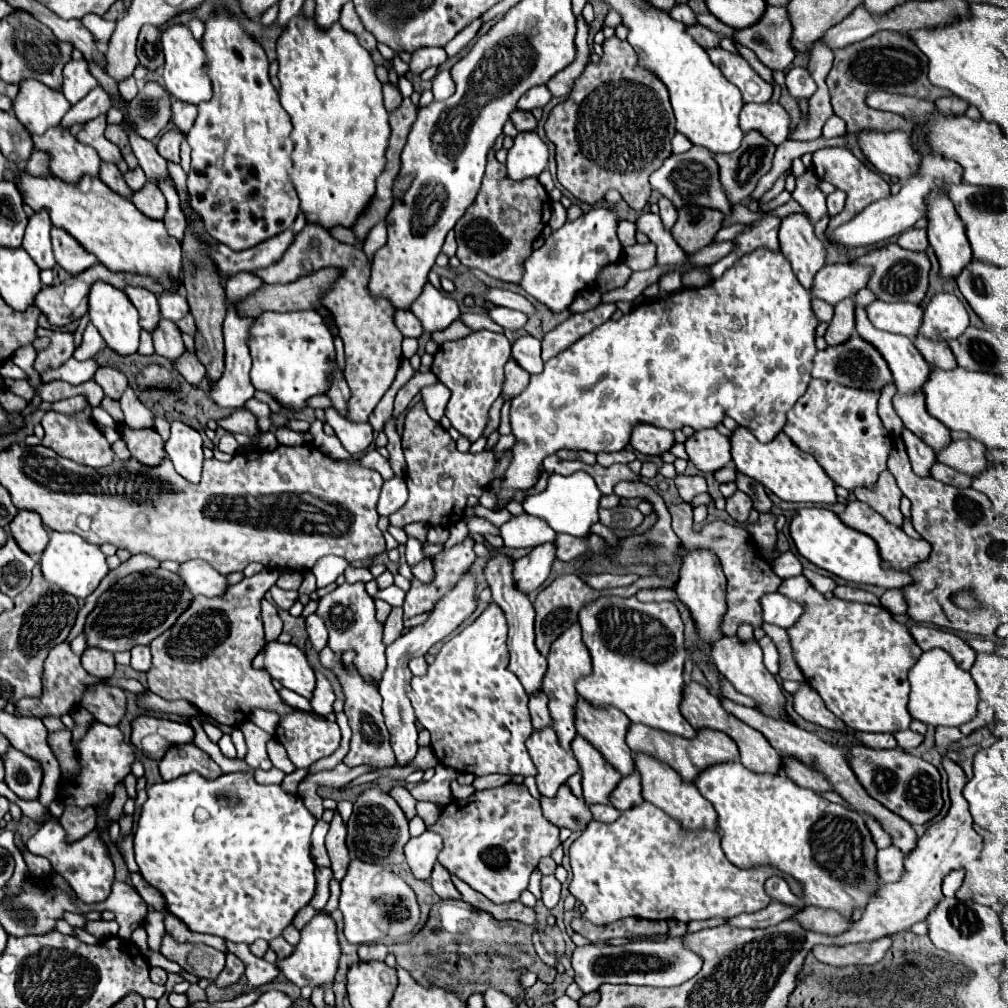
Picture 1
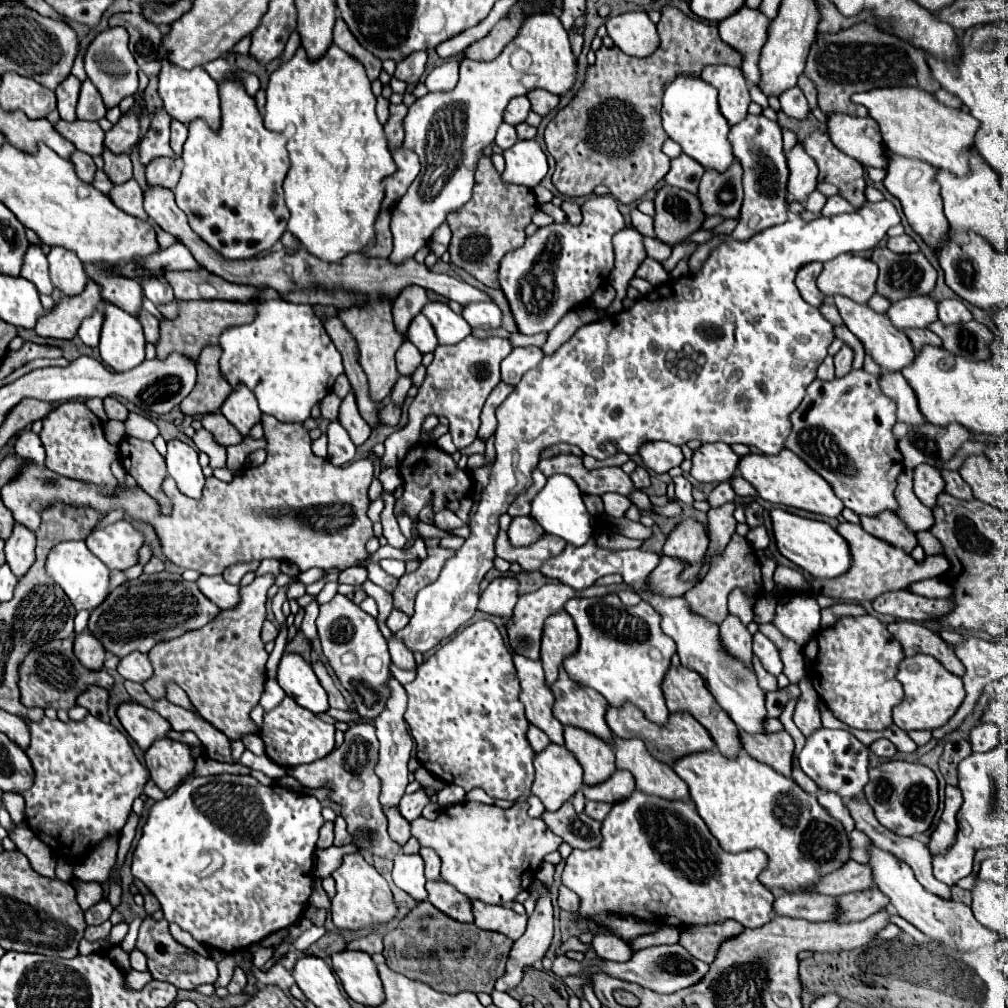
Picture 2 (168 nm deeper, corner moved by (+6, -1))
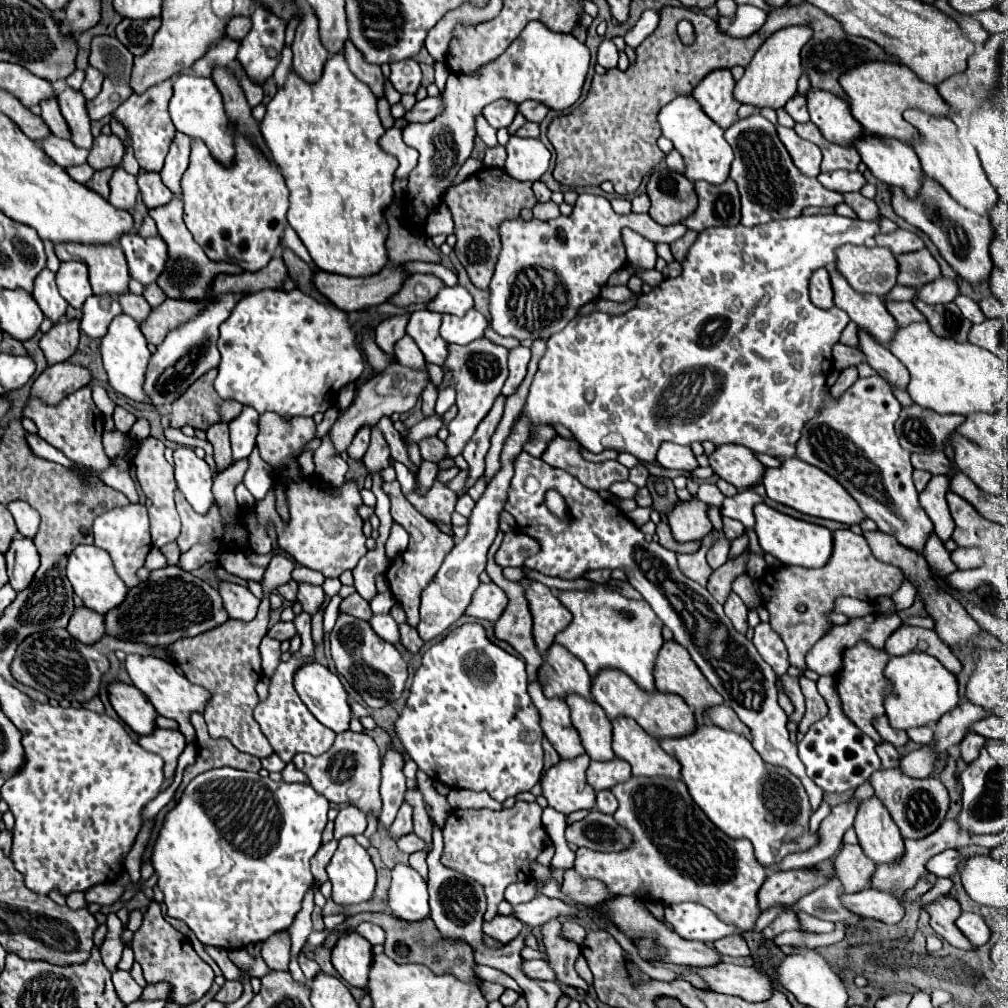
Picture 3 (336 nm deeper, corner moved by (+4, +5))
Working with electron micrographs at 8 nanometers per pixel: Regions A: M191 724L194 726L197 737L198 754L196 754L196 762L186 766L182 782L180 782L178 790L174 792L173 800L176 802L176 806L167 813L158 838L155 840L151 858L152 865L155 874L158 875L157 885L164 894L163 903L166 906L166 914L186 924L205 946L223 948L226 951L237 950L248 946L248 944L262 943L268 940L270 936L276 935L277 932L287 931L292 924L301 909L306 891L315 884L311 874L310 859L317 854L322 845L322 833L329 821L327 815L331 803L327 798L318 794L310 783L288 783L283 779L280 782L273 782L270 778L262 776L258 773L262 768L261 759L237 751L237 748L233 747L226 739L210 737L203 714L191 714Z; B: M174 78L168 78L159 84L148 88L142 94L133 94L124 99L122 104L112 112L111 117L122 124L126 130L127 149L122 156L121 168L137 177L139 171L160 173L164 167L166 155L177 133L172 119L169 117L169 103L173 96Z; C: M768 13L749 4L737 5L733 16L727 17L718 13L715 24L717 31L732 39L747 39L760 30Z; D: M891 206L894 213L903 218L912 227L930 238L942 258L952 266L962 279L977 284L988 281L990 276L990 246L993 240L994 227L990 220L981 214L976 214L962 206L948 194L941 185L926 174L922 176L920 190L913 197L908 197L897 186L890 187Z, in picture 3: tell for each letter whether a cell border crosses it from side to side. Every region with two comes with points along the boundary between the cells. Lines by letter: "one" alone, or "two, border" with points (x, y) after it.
A: two, border (257, 773), (229, 766), (208, 769), (196, 775), (187, 784), (177, 803)
B: two, border (127, 131), (133, 148), (133, 155), (140, 168)
C: one
D: one

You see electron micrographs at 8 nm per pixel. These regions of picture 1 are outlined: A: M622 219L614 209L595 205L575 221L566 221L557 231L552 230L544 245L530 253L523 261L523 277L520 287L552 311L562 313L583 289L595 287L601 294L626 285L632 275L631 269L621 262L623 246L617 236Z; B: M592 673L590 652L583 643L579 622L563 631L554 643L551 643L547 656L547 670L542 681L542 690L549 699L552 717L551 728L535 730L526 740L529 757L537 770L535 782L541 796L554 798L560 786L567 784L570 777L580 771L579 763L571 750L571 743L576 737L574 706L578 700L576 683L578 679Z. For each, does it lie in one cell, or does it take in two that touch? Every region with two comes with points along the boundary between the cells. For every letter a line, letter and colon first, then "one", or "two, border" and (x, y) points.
A: two, border (620, 262), (606, 266), (600, 272), (595, 286)
B: two, border (550, 728), (555, 732), (559, 744), (564, 749), (570, 750)

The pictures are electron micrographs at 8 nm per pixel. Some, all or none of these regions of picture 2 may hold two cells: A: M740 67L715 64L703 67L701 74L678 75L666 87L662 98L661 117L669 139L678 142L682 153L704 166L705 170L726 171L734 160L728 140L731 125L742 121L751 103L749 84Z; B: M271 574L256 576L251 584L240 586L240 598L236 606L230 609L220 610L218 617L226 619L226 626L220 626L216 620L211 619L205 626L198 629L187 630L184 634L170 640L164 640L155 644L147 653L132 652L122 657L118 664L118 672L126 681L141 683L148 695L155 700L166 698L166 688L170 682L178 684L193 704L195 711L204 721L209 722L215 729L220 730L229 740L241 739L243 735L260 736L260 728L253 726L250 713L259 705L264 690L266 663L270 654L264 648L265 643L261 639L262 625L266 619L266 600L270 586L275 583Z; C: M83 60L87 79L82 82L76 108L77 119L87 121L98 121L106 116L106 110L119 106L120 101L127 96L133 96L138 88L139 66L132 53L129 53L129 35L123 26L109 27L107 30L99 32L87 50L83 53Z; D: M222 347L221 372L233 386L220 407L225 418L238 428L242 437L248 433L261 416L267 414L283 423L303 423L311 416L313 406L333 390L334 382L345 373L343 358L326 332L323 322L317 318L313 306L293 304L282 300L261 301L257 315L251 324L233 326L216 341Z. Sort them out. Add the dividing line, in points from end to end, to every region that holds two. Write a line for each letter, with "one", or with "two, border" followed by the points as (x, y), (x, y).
A: two, border (698, 75), (717, 90), (717, 104), (720, 107), (721, 113), (731, 124)
B: two, border (147, 653), (152, 672), (141, 683)
C: two, border (87, 79), (101, 95), (106, 109)
D: two, border (233, 386), (238, 382), (244, 384), (254, 395), (259, 409), (263, 413)

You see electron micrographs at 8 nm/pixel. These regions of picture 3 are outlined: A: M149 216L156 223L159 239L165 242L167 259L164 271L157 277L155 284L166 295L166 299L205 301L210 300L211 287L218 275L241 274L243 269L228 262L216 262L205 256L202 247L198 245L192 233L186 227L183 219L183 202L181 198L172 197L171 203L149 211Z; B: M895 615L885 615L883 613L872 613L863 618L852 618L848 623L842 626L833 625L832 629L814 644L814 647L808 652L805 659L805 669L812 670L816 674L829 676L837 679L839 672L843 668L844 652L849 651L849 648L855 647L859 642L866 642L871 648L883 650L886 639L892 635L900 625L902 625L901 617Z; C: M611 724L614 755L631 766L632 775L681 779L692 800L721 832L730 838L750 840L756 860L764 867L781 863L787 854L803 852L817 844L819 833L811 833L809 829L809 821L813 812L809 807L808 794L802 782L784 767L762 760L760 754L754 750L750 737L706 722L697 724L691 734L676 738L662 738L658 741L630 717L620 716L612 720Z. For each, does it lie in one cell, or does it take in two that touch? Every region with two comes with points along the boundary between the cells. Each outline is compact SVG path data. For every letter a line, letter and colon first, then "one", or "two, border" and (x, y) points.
A: one
B: one
C: two, border (659, 741), (659, 745), (679, 764), (681, 778)

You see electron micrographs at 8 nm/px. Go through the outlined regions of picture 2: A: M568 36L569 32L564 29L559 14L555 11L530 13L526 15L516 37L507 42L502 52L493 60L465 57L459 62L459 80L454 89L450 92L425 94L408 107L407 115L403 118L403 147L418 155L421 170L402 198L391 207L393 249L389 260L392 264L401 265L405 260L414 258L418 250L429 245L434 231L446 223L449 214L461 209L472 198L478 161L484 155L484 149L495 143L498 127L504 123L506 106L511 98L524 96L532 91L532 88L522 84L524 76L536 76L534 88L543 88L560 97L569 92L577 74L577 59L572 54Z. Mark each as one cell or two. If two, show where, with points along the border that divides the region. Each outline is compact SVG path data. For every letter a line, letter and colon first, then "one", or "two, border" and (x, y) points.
A: one

